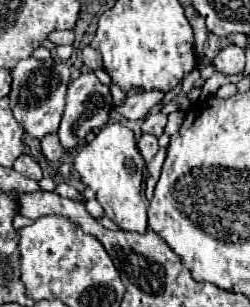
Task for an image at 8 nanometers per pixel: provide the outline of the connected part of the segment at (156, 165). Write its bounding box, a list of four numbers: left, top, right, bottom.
[146,148,166,200]

